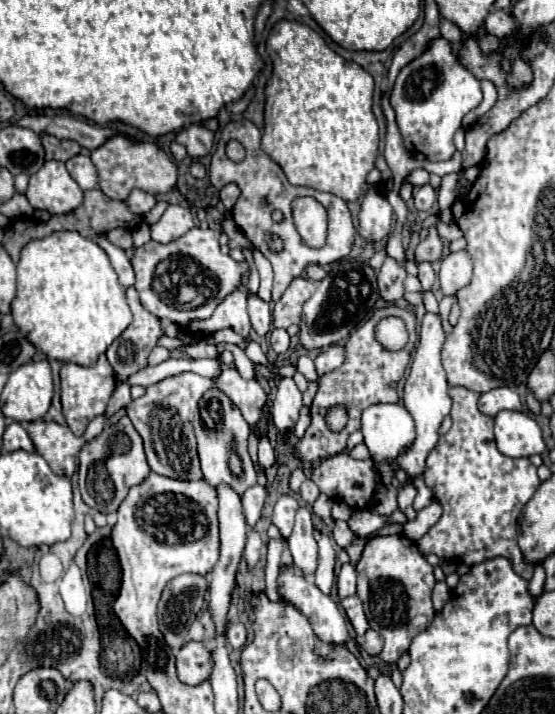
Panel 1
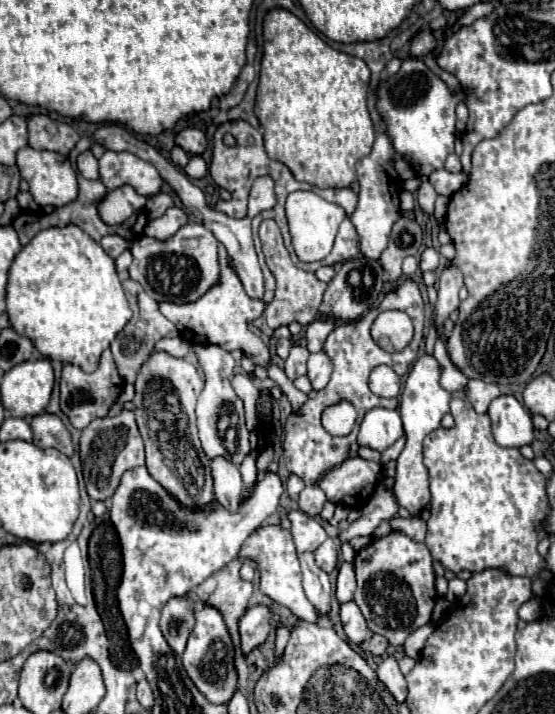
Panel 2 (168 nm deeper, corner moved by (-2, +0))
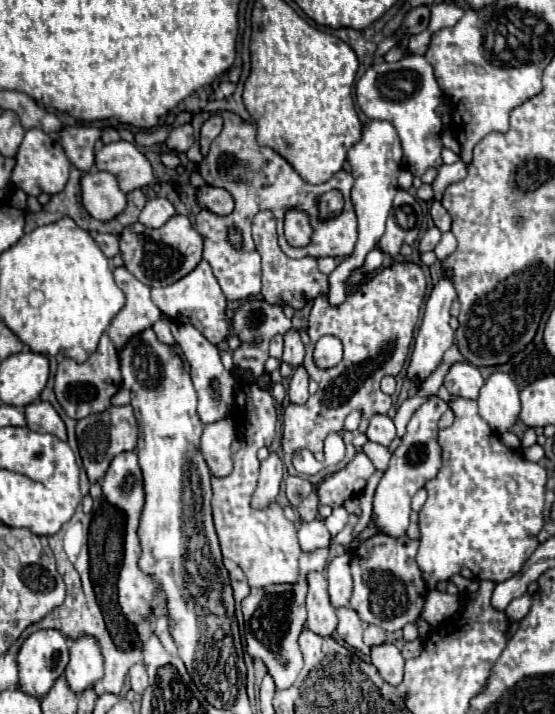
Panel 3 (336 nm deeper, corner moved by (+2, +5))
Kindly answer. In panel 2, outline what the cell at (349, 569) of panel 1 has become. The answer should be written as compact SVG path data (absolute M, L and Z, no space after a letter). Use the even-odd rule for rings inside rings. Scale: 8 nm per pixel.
M341 563L339 567L339 577L337 577L337 599L339 603L351 601L355 593L355 569L351 563Z

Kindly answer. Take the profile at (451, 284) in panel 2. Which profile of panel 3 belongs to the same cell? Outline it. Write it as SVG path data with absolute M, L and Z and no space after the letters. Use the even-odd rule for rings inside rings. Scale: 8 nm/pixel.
M439 280L427 300L427 308L425 308L425 316L423 316L423 322L421 322L421 328L417 332L417 338L415 338L415 348L413 348L413 354L411 354L411 360L409 360L409 368L407 368L407 378L411 382L423 382L427 380L435 368L439 366L439 362L443 360L443 352L453 344L455 340L455 332L453 328L449 326L449 308L451 308L451 302L455 300L455 288L449 280Z

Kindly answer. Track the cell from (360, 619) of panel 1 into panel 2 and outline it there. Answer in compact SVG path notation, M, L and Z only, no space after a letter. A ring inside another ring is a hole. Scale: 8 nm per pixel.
M347 601L341 605L341 623L343 623L345 635L355 645L361 645L371 635L371 631L369 631L369 627L367 627L367 623L365 623L355 601Z

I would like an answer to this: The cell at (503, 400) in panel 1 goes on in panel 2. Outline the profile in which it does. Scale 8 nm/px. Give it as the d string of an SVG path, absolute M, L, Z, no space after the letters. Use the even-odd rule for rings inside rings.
M471 379L467 389L465 389L467 399L471 401L471 405L475 407L477 413L487 413L489 403L501 395L499 387L495 383L485 383L481 379Z

